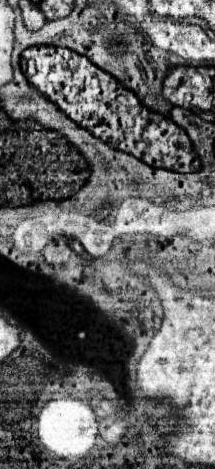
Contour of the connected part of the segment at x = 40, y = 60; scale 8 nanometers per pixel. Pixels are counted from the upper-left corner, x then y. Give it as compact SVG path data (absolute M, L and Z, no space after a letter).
M31 46L21 54L21 60L27 60L25 78L35 90L63 110L63 114L69 116L77 126L89 130L95 138L103 140L111 148L133 154L153 168L177 172L195 172L199 168L199 158L195 156L185 130L137 102L137 96L131 90L95 66L89 58L69 48Z

